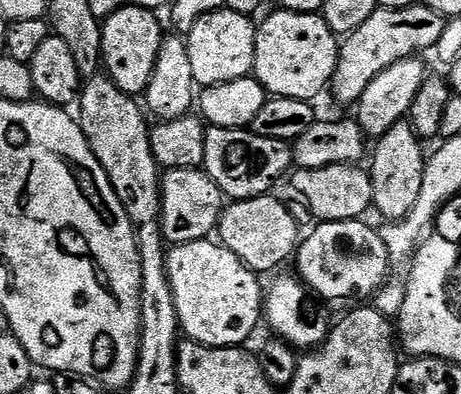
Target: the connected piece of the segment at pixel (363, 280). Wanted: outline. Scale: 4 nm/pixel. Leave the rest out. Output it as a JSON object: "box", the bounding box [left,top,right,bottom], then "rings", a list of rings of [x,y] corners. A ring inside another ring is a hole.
{"box":[295,218,391,302],"rings":[[[355,218],[321,222],[308,231],[310,234],[306,238],[304,235],[295,255],[296,273],[312,293],[314,290],[319,297],[337,302],[340,298],[353,297],[369,300],[385,289],[391,278],[389,249],[382,231],[372,230],[367,223],[368,221]]]}

